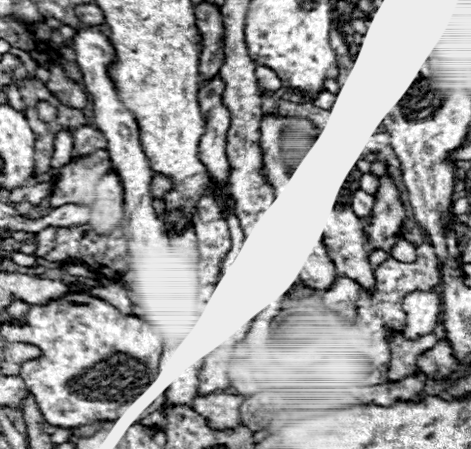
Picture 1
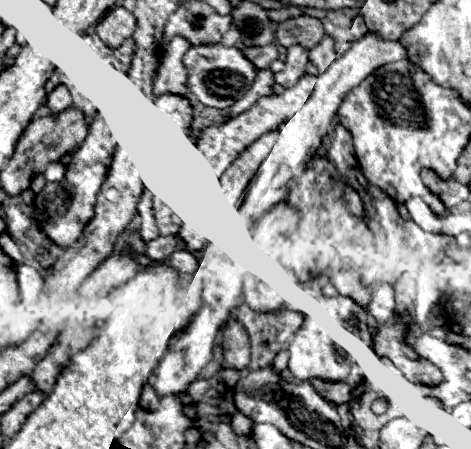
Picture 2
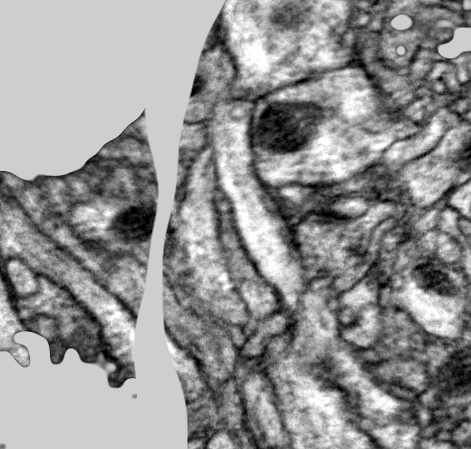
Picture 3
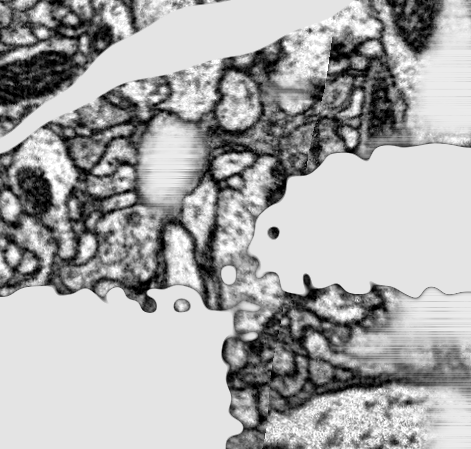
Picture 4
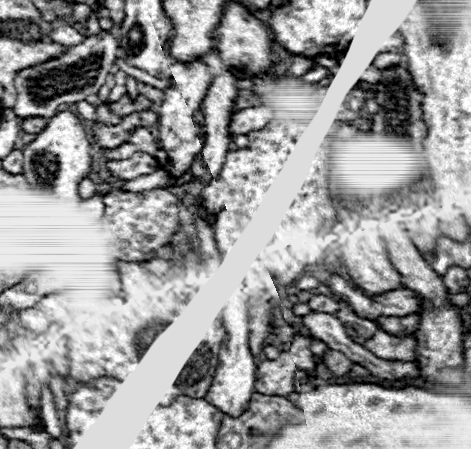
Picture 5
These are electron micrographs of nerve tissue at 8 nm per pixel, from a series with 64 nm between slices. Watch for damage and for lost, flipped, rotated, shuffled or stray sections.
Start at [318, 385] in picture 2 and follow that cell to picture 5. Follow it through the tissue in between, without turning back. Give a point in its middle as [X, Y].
[32, 126]

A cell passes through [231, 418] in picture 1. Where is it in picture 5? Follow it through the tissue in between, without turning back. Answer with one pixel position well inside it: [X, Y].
[275, 377]

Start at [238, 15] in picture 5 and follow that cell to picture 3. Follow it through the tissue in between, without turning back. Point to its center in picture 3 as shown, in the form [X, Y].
[263, 423]

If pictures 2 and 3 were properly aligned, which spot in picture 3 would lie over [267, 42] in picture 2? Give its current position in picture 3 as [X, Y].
[110, 167]

